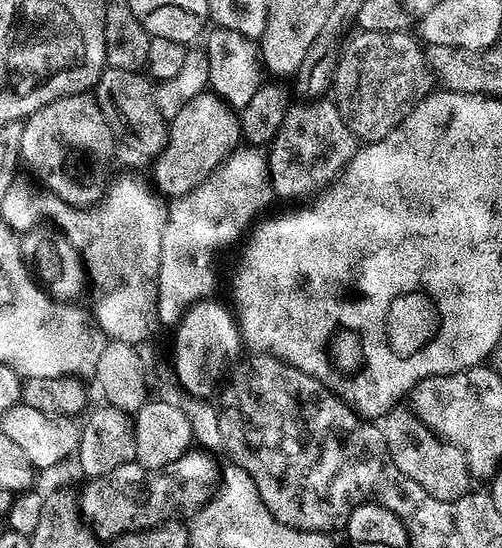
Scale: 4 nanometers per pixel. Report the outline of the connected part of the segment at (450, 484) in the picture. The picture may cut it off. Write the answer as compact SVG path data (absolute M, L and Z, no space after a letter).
M389 409L380 419L380 425L380 441L389 464L411 485L419 485L427 497L440 501L454 501L457 497L465 495L471 486L469 483L472 483L470 475L466 472L466 462L449 445L430 433L422 420L414 414L413 409Z

